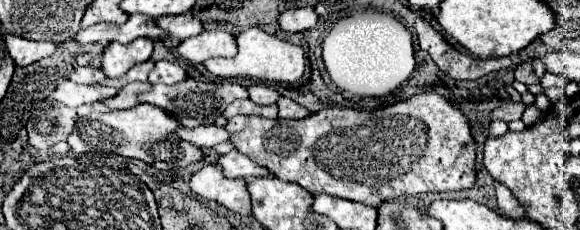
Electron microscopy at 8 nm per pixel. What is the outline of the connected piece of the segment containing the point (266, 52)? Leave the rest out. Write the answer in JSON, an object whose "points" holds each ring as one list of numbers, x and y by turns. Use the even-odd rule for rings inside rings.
{"points":[[248,28,244,30,238,38,238,54,234,58,210,58,204,62,206,70,212,76,220,78,236,78,236,76,246,76,246,78,258,78,258,80,268,80,268,82,298,82,304,74,306,58,304,50,300,46,294,46,290,42,282,42,270,34,266,34,260,28]]}

